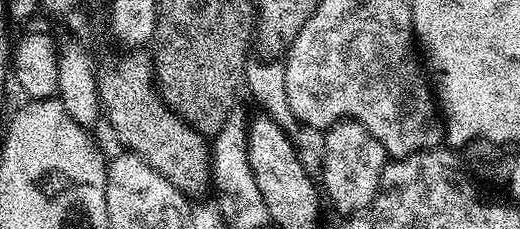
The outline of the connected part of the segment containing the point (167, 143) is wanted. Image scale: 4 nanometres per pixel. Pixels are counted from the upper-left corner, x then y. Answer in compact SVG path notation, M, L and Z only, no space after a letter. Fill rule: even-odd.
M143 50L128 51L128 56L117 57L104 72L102 69L98 73L99 107L126 151L136 152L146 164L157 170L157 174L173 182L184 196L194 198L212 187L212 145L208 137L199 133L193 125L186 124L163 101L156 91L152 57L145 53Z

